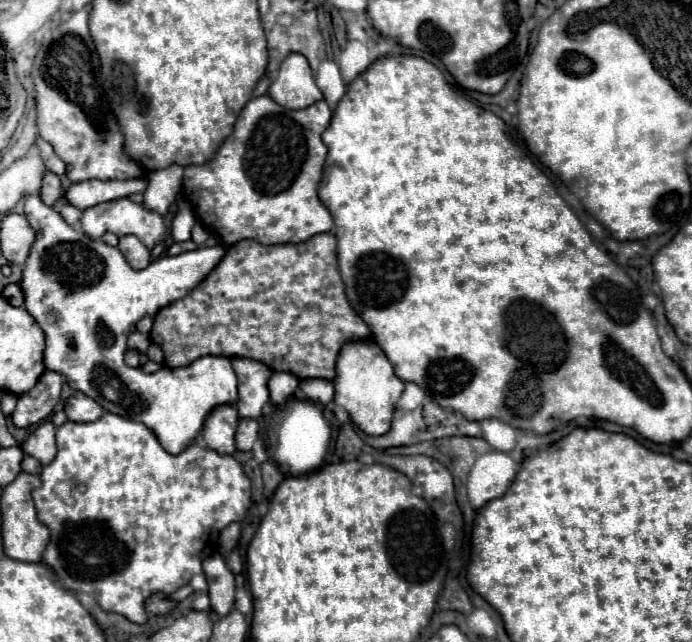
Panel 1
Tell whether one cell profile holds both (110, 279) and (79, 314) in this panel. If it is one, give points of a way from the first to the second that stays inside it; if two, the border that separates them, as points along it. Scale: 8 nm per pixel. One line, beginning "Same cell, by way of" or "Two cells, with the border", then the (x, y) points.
Same cell, by way of (72, 311)

